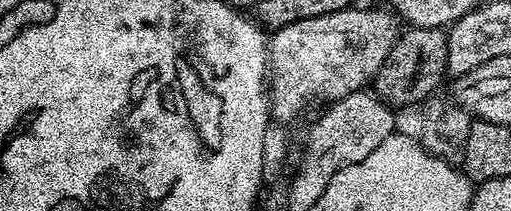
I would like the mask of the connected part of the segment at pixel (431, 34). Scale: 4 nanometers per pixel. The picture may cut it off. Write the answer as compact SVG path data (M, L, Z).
M409 27L397 36L383 69L373 78L371 87L383 102L394 109L400 109L412 103L422 103L434 94L433 91L447 75L448 34L440 27Z

